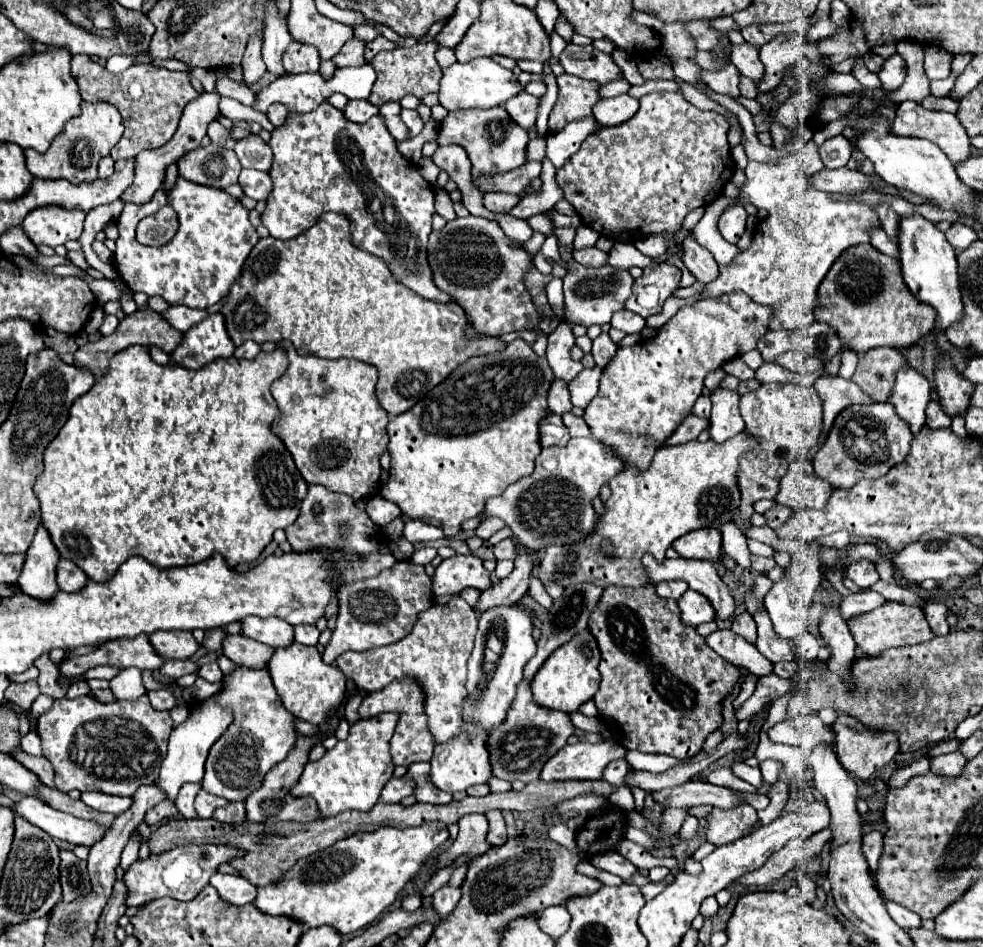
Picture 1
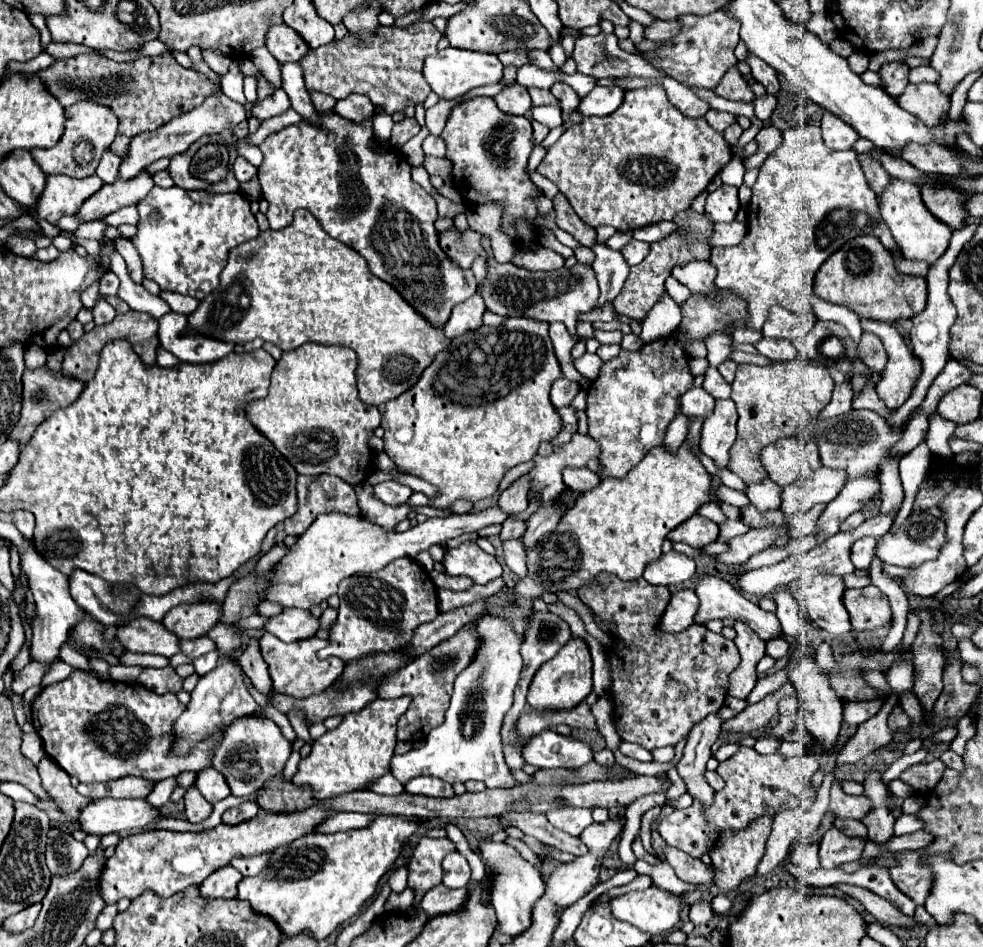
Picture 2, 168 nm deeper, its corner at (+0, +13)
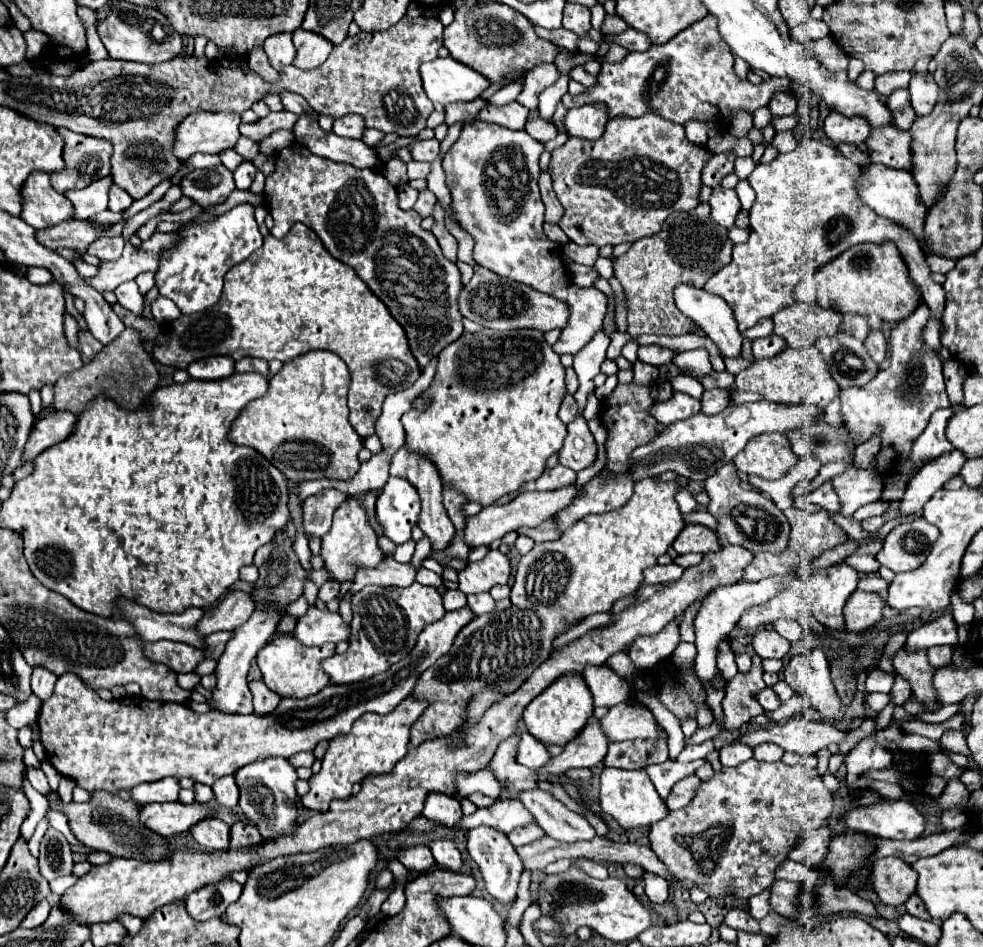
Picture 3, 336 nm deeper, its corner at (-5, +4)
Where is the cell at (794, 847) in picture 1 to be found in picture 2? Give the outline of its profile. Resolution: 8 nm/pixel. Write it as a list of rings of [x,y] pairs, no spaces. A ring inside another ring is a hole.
[[[666,846],[664,848],[664,858],[666,862],[674,868],[676,876],[684,882],[704,882],[704,880],[714,880],[714,870],[712,866],[704,866],[702,860],[696,860],[688,856],[686,852]]]

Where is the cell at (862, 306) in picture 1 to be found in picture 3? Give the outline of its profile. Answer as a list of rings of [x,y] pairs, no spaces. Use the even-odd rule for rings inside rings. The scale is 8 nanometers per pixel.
[[[861,243],[853,245],[837,261],[831,261],[815,275],[817,301],[827,309],[837,309],[843,317],[879,317],[881,321],[897,323],[917,311],[923,301],[921,289],[909,281],[909,269],[893,243]]]

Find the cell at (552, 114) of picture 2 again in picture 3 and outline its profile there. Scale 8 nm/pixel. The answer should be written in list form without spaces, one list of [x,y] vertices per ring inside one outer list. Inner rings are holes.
[[[561,75],[549,89],[545,89],[545,91],[541,93],[541,97],[539,97],[539,117],[541,117],[541,119],[547,119],[547,121],[553,119],[561,97],[567,93],[569,81],[571,81],[569,75]]]

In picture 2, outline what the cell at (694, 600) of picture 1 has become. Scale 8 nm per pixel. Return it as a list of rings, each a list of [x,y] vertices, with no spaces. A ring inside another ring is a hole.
[[[680,590],[670,598],[670,604],[664,610],[664,616],[658,622],[662,632],[682,632],[686,630],[696,614],[696,594],[694,590]]]

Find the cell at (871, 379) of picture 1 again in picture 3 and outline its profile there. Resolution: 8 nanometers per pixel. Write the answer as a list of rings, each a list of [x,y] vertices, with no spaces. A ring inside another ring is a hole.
[[[879,329],[869,333],[869,337],[865,339],[865,347],[867,347],[869,355],[873,357],[873,361],[877,365],[881,365],[885,361],[885,357],[887,357],[887,341],[885,341],[885,337],[883,337],[883,333]]]

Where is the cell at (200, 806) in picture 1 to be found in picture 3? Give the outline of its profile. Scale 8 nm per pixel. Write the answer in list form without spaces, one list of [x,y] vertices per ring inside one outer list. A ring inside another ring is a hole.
[[[227,775],[227,777],[221,777],[219,781],[215,781],[211,785],[213,793],[215,793],[215,801],[223,807],[235,807],[237,801],[239,801],[239,789],[235,785],[235,779],[233,775]]]

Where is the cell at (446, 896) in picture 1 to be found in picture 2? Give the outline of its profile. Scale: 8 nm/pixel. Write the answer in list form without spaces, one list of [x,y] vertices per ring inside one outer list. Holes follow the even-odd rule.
[[[450,852],[444,858],[444,884],[448,888],[462,888],[464,884],[470,882],[470,866],[466,862],[466,858],[458,852]]]

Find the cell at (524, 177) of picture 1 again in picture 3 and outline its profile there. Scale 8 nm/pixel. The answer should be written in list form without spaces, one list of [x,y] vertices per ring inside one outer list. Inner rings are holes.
[[[543,119],[527,121],[525,131],[527,131],[533,139],[537,139],[537,141],[541,141],[541,143],[547,143],[549,139],[555,139],[555,137],[557,137],[557,127],[555,127],[553,123],[549,123],[549,121],[543,121]]]

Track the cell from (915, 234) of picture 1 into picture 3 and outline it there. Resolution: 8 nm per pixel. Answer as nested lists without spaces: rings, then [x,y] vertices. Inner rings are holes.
[[[869,163],[867,167],[863,167],[863,175],[861,175],[857,187],[859,187],[861,201],[865,201],[871,209],[875,209],[875,213],[899,223],[901,227],[909,229],[915,235],[915,239],[919,241],[919,245],[921,245],[921,249],[925,253],[925,259],[927,259],[927,265],[929,265],[931,271],[949,273],[953,269],[955,259],[939,257],[927,245],[927,237],[923,233],[925,211],[927,209],[925,209],[925,205],[921,205],[921,199],[919,199],[919,193],[917,193],[917,183],[913,181],[913,175],[909,171],[899,171],[899,169],[889,169],[885,165],[879,165],[879,163]]]

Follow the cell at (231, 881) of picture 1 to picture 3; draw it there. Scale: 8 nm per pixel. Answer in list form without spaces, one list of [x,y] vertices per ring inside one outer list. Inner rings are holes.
[[[223,881],[219,885],[209,885],[199,893],[191,893],[185,903],[187,911],[197,921],[207,921],[211,917],[221,917],[225,909],[239,899],[243,885],[237,881]]]

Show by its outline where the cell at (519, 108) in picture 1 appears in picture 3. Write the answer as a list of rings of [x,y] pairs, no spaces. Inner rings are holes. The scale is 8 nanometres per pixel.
[[[511,101],[511,103],[501,105],[501,107],[499,105],[487,105],[485,109],[481,109],[479,119],[497,123],[497,125],[507,127],[507,129],[523,129],[525,121],[529,119],[529,111],[521,103]]]

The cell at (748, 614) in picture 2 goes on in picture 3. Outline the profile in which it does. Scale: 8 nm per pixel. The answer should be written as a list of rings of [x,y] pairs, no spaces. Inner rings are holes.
[[[757,629],[753,635],[753,649],[757,655],[761,655],[763,659],[773,657],[773,659],[781,659],[789,653],[789,641],[785,641],[775,629]]]

